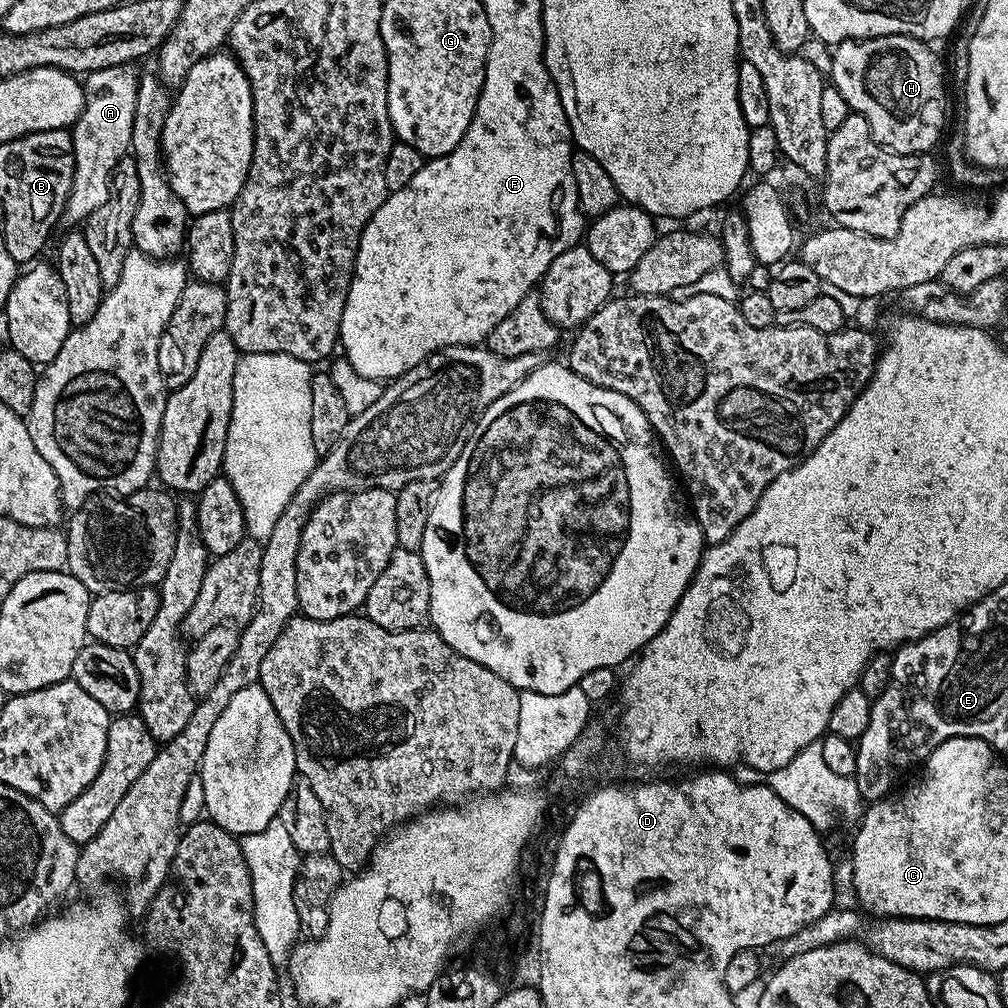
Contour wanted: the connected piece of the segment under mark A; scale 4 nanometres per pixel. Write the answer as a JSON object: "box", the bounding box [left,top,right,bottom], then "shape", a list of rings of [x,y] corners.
{"box":[62,63,141,226],"shape":[[[131,63],[118,64],[110,66],[106,70],[94,70],[83,77],[84,109],[80,111],[79,118],[70,129],[72,153],[74,154],[74,178],[62,217],[65,225],[67,223],[68,226],[83,225],[88,216],[94,214],[94,210],[98,210],[98,206],[102,206],[102,202],[106,202],[106,198],[110,194],[110,178],[114,166],[118,166],[122,157],[129,155],[132,147],[132,131],[134,130],[134,106],[138,102],[138,82],[141,77],[141,73],[135,72],[133,68],[135,67]]]}

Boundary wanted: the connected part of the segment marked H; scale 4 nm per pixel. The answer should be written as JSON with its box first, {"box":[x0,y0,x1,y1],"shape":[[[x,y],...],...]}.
{"box":[830,36,948,154],"shape":[[[875,36],[869,40],[844,40],[841,44],[835,45],[831,49],[832,68],[830,71],[830,84],[846,98],[849,109],[857,116],[864,116],[870,126],[872,136],[880,145],[889,152],[903,152],[905,154],[928,154],[933,151],[932,147],[940,140],[940,135],[944,132],[944,123],[948,120],[948,92],[944,89],[944,76],[946,80],[946,64],[939,60],[931,52],[929,45],[923,40],[915,40],[913,36]]]}

